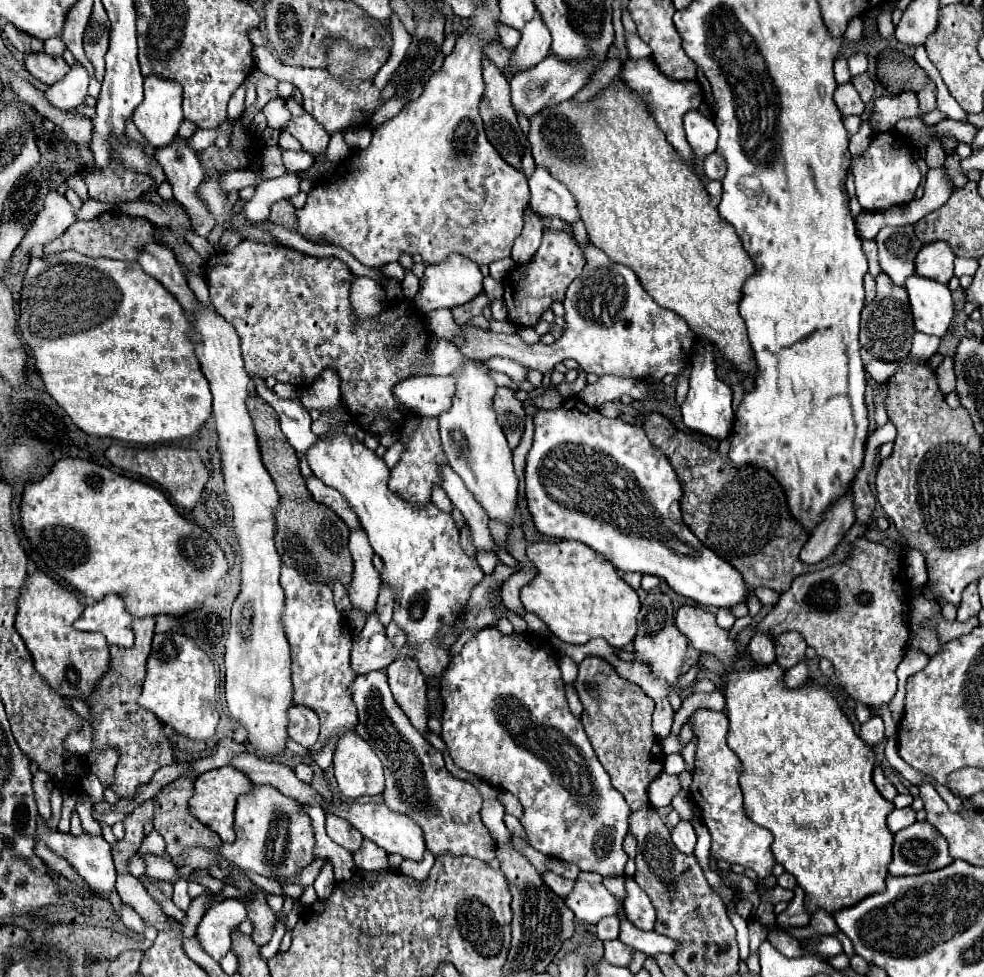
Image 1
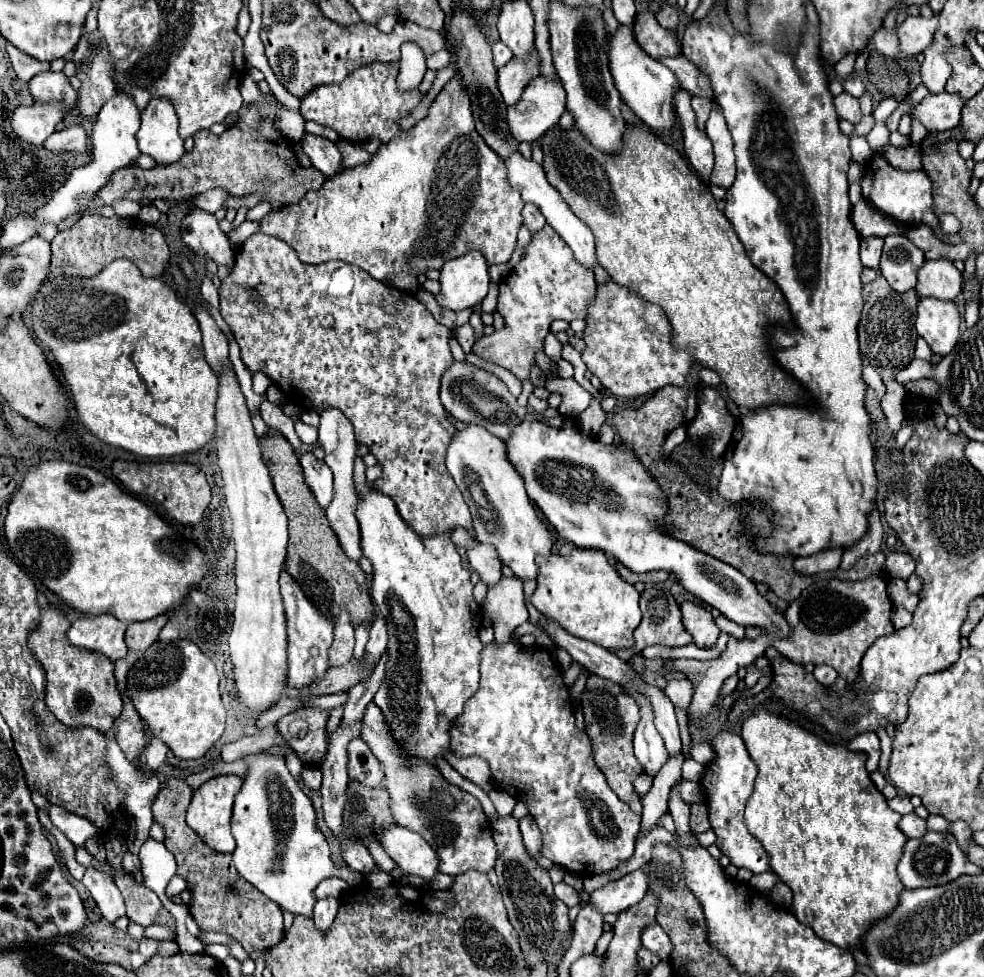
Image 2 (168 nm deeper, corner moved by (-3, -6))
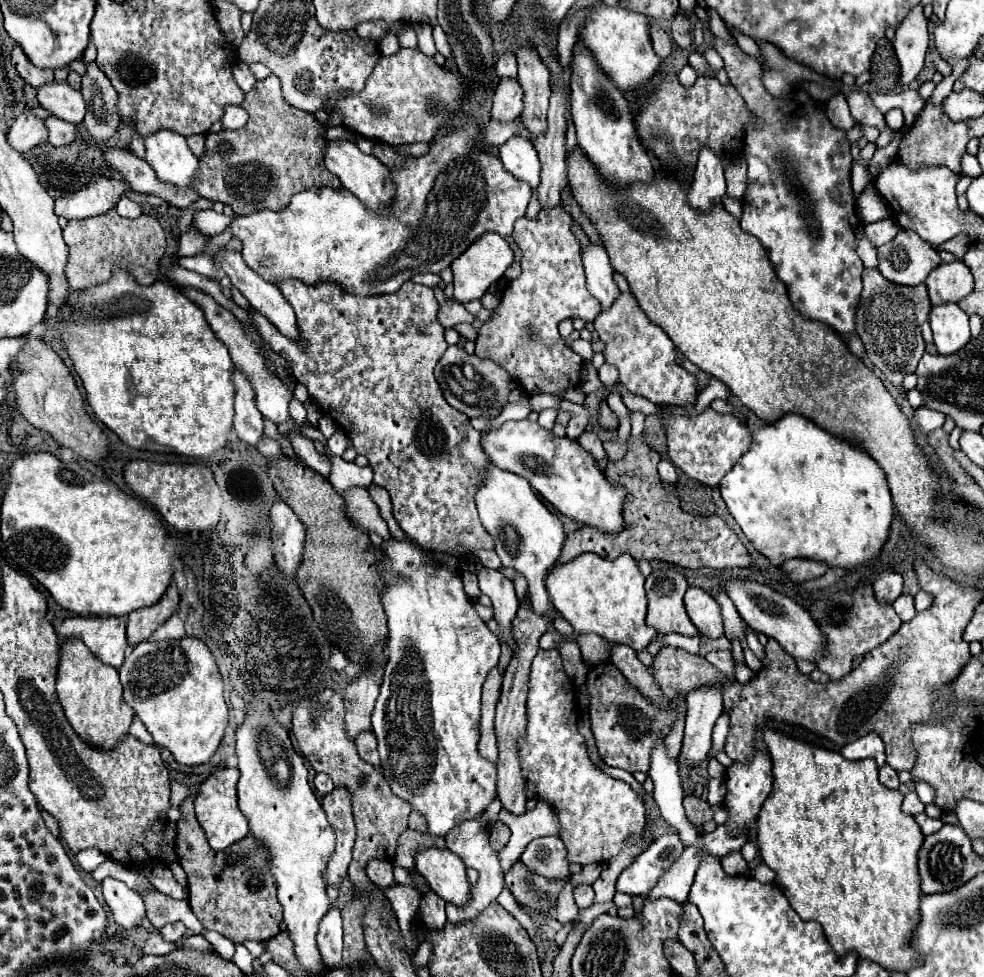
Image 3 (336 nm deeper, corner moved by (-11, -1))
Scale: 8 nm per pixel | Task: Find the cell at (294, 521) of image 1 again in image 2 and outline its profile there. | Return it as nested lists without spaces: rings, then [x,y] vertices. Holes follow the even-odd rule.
[[[268,431],[268,437],[260,441],[262,461],[266,463],[274,491],[284,507],[284,513],[288,517],[288,557],[286,557],[286,571],[294,577],[294,581],[302,587],[304,595],[312,599],[312,605],[324,615],[336,619],[340,611],[348,611],[352,625],[370,625],[374,621],[374,605],[368,593],[366,573],[360,569],[356,561],[350,561],[346,553],[342,551],[336,533],[332,533],[324,509],[318,505],[316,497],[312,497],[312,491],[308,489],[304,481],[304,471],[298,463],[298,457],[292,449],[292,445],[278,433]]]

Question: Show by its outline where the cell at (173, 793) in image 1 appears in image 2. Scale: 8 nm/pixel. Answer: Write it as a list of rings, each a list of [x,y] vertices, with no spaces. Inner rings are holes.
[[[170,779],[166,787],[158,793],[152,811],[154,821],[164,827],[166,833],[166,849],[176,857],[178,875],[190,883],[190,915],[196,921],[198,929],[202,933],[208,931],[222,931],[226,923],[226,933],[234,937],[250,955],[260,953],[272,945],[276,945],[284,931],[282,931],[282,911],[280,907],[268,899],[264,893],[260,893],[252,883],[244,881],[234,863],[230,853],[216,853],[200,837],[186,825],[184,815],[192,799],[192,789],[186,781]]]

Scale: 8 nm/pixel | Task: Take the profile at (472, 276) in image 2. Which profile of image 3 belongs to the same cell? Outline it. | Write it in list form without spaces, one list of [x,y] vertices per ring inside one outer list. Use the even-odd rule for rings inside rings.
[[[492,232],[480,236],[480,240],[476,240],[462,256],[458,256],[452,262],[452,272],[454,272],[454,300],[458,300],[460,304],[472,302],[472,300],[480,300],[492,282],[500,280],[504,270],[514,262],[514,254],[508,246],[508,242],[502,236],[496,236]]]

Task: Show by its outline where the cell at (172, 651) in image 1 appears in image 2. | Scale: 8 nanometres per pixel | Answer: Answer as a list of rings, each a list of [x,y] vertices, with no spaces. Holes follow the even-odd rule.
[[[156,641],[136,661],[126,679],[126,691],[146,731],[164,741],[178,759],[200,759],[222,737],[226,711],[220,699],[218,673],[192,641]]]

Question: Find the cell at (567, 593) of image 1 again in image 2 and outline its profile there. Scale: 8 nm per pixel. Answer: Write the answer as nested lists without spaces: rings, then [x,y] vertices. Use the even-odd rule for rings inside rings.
[[[574,549],[568,557],[550,555],[548,559],[538,559],[538,565],[538,587],[530,603],[540,613],[554,619],[574,637],[604,645],[606,649],[630,649],[634,645],[632,633],[642,619],[638,607],[640,593],[618,575],[606,553]]]

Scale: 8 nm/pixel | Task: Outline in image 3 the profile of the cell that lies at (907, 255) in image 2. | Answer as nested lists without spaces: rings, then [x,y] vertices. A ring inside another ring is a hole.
[[[900,230],[894,240],[880,246],[878,260],[878,270],[886,280],[906,286],[922,284],[940,264],[938,250],[908,230]]]

